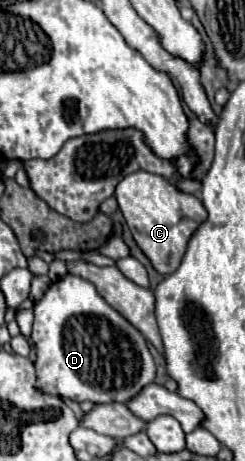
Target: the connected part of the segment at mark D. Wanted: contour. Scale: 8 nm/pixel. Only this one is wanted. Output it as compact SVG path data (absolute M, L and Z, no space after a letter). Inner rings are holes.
M65 274L53 282L33 308L37 388L75 402L127 402L155 380L155 362L145 338L113 310L81 276Z

